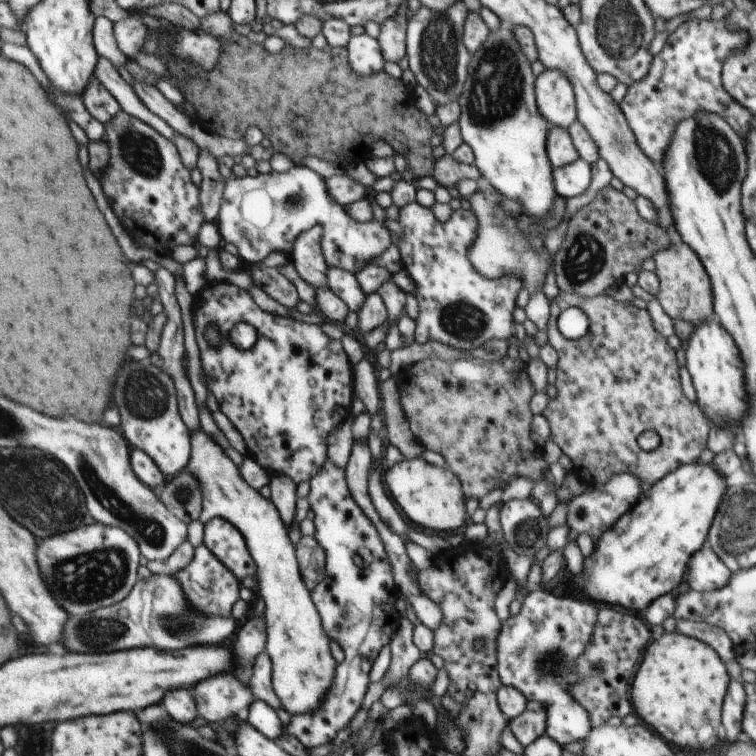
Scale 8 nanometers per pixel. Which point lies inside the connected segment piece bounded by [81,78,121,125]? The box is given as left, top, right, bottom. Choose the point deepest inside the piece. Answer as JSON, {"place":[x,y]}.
{"place":[100,103]}

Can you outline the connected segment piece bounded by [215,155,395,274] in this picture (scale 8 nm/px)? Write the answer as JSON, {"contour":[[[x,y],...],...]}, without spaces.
{"contour":[[[224,155],[217,158],[218,168],[225,182],[223,199],[216,218],[223,243],[231,242],[238,248],[239,255],[250,264],[260,264],[264,258],[272,253],[284,253],[290,256],[294,243],[299,234],[309,231],[311,228],[320,230],[322,236],[321,250],[328,267],[342,269],[356,274],[376,257],[379,257],[394,242],[395,236],[388,232],[381,222],[372,220],[358,222],[354,220],[347,210],[337,203],[329,193],[327,182],[317,172],[306,165],[294,165],[289,171],[279,173],[272,170],[271,173],[258,173],[257,176],[235,177],[231,168],[235,165],[234,157]]]}

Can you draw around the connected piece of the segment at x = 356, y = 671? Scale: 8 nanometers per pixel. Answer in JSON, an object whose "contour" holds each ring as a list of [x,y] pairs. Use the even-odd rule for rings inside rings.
{"contour":[[[327,458],[318,474],[309,480],[307,494],[311,509],[315,512],[313,520],[315,533],[313,536],[325,550],[326,555],[326,576],[322,582],[316,585],[314,590],[311,590],[312,602],[319,612],[322,626],[328,638],[340,644],[340,648],[346,654],[344,662],[338,664],[338,668],[336,668],[334,686],[323,697],[324,702],[321,706],[317,707],[313,713],[292,715],[290,724],[286,729],[283,729],[283,731],[286,730],[286,734],[298,738],[308,750],[316,748],[316,746],[327,745],[336,738],[340,731],[348,727],[364,702],[368,683],[371,682],[369,672],[373,667],[373,662],[381,648],[391,641],[400,624],[400,614],[393,611],[392,607],[398,588],[395,584],[388,553],[371,518],[364,514],[361,506],[358,506],[358,503],[352,498],[345,474],[345,466],[341,467]]]}

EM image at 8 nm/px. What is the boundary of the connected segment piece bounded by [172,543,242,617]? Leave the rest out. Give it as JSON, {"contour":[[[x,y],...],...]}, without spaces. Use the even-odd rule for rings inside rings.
{"contour":[[[202,543],[195,548],[192,562],[172,574],[183,588],[189,606],[205,617],[230,616],[234,603],[239,599],[238,592],[242,587],[239,580],[218,558]]]}

